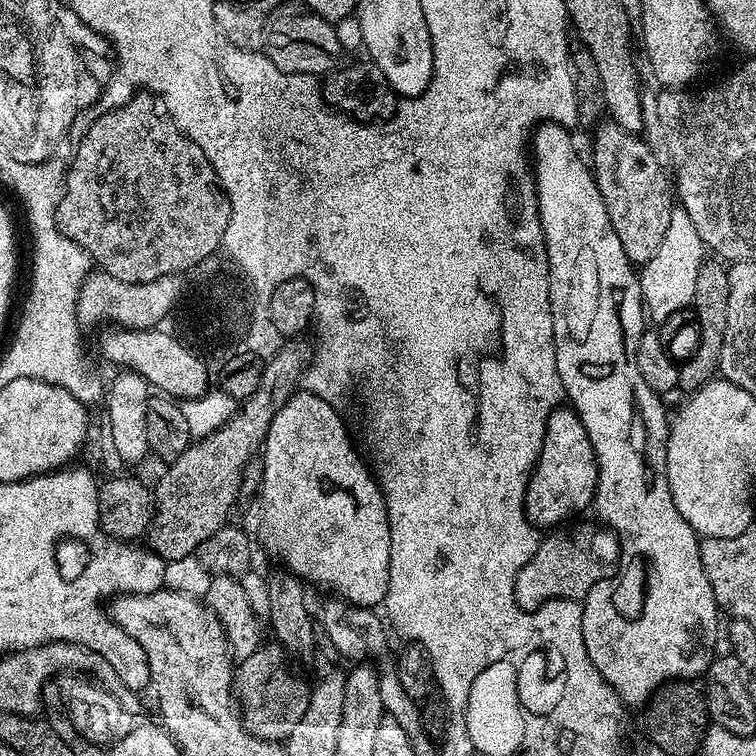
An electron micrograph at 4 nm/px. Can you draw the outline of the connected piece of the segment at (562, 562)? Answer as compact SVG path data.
M576 528L572 533L556 530L545 535L536 546L536 552L522 566L516 575L514 594L516 605L525 610L540 610L550 600L583 601L588 591L601 579L602 571L592 557L592 536L584 528Z

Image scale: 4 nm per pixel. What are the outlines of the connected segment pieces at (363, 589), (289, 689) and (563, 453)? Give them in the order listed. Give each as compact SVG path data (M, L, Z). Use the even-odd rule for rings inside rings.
M307 390L297 391L288 399L274 414L270 422L268 437L262 445L262 457L264 456L264 477L260 480L260 540L264 548L276 560L285 564L291 575L307 582L309 585L317 584L325 588L333 597L347 600L349 605L362 608L375 609L376 604L383 605L388 594L388 583L390 582L390 522L386 514L384 496L380 492L380 485L376 483L369 465L362 459L361 453L352 449L352 440L340 421L341 413L331 408L322 398L315 396Z
M275 642L267 644L257 648L254 654L250 654L250 658L235 665L234 684L238 689L238 708L242 713L244 729L251 736L260 740L284 742L294 726L302 722L302 714L306 714L310 688L284 665L284 649Z
M571 407L555 408L548 415L542 450L536 459L532 476L528 479L528 489L524 495L524 515L541 529L563 525L560 523L572 511L580 512L587 504L589 507L593 503L597 482L596 455L590 446L586 426L582 426L580 416Z

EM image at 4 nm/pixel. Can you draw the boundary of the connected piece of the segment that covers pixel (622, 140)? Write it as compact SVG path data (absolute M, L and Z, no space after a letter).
M604 122L595 129L594 135L590 167L602 194L606 214L610 214L610 226L614 226L618 242L622 242L622 250L626 250L629 264L651 265L654 254L658 254L658 246L662 246L662 238L666 238L674 207L674 188L669 173L658 166L650 146L637 133Z

